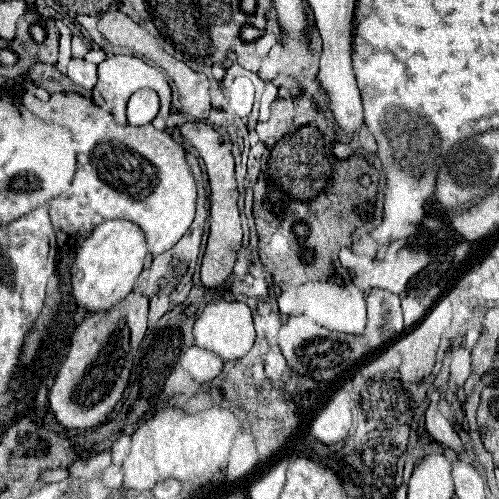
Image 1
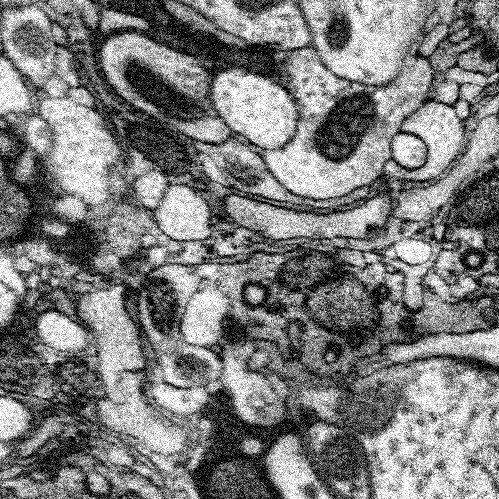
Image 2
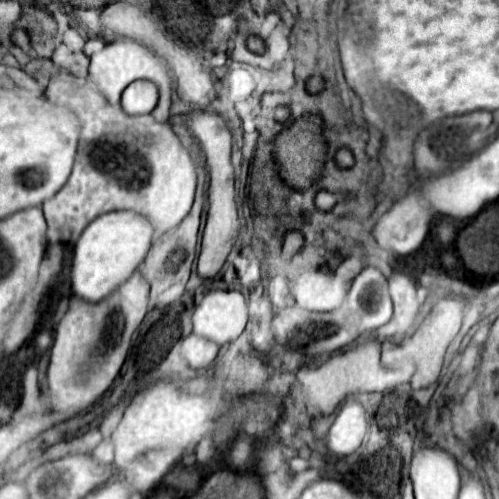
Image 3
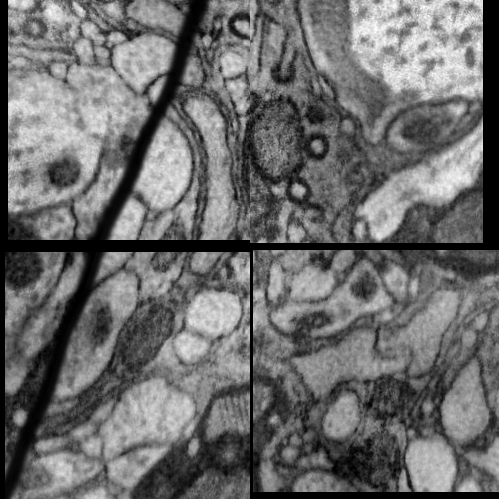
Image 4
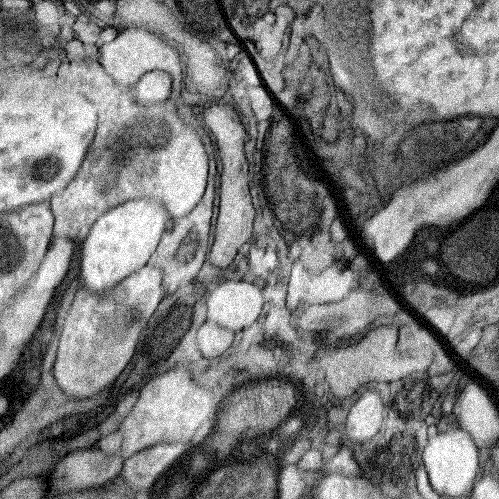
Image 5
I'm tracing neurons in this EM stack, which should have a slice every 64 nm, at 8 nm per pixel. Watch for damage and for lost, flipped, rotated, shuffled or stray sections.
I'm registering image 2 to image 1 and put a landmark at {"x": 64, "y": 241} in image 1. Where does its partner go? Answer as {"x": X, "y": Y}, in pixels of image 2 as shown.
{"x": 279, "y": 61}

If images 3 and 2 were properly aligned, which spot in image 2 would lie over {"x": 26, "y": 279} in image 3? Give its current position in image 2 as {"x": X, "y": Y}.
{"x": 237, "y": 24}

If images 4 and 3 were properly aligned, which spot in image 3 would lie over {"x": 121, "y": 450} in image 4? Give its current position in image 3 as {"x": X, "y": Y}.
{"x": 132, "y": 453}

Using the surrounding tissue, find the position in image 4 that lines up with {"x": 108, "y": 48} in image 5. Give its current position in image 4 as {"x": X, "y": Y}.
{"x": 120, "y": 48}

